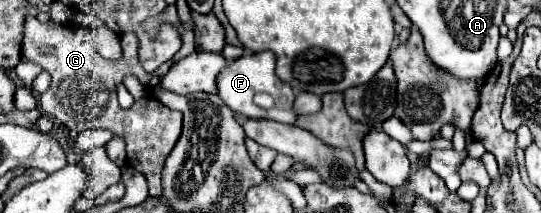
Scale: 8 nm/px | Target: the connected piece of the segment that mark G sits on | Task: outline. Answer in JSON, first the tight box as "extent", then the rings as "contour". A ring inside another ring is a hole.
{"extent":[23,17,195,197],"contour":[[[27,17],[25,37],[23,37],[23,57],[39,63],[53,77],[49,89],[41,93],[41,99],[39,99],[43,113],[59,119],[65,127],[73,131],[87,131],[93,127],[101,127],[101,129],[113,131],[113,135],[123,135],[127,141],[127,163],[145,175],[149,183],[149,195],[153,197],[159,197],[163,193],[161,171],[169,151],[175,147],[175,143],[181,137],[183,115],[179,111],[165,107],[161,101],[153,97],[135,101],[131,109],[121,109],[117,103],[117,85],[123,83],[125,75],[135,75],[143,87],[155,87],[159,83],[159,77],[163,77],[175,61],[195,51],[194,32],[182,28],[181,23],[177,19],[174,20],[173,27],[177,31],[180,27],[181,48],[169,63],[155,69],[153,73],[147,73],[143,66],[139,65],[137,37],[133,33],[121,35],[123,55],[119,61],[103,59],[93,43],[93,31],[85,27],[51,25],[51,23],[41,23],[35,17]],[[49,45],[53,47],[53,55],[41,55],[39,47],[49,47]]]}

